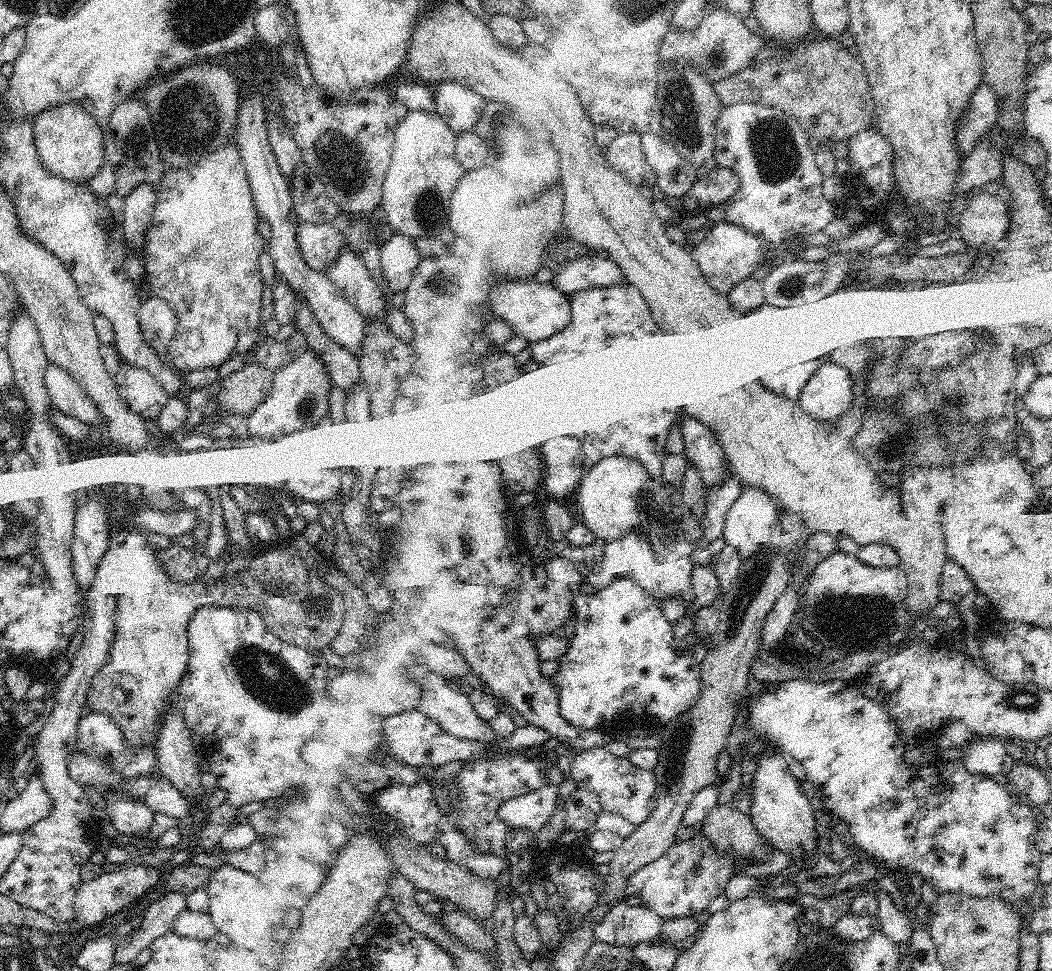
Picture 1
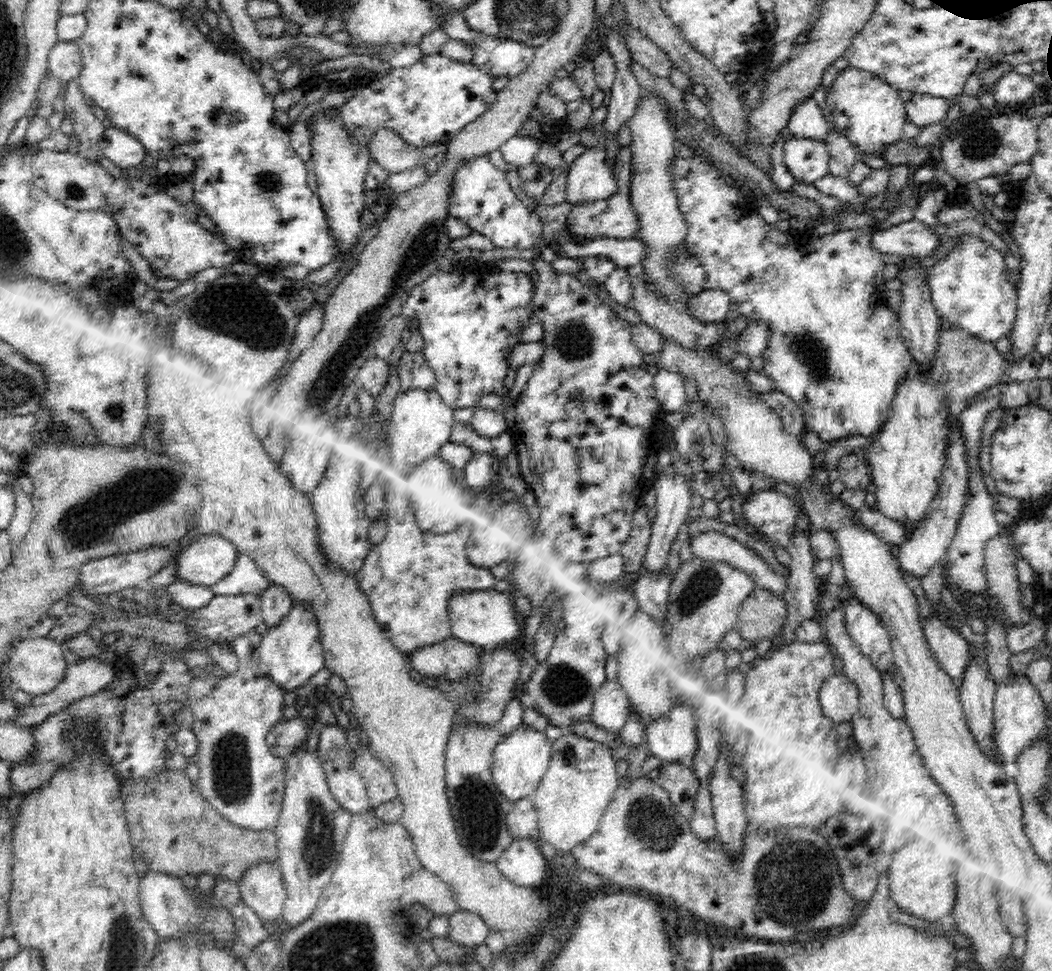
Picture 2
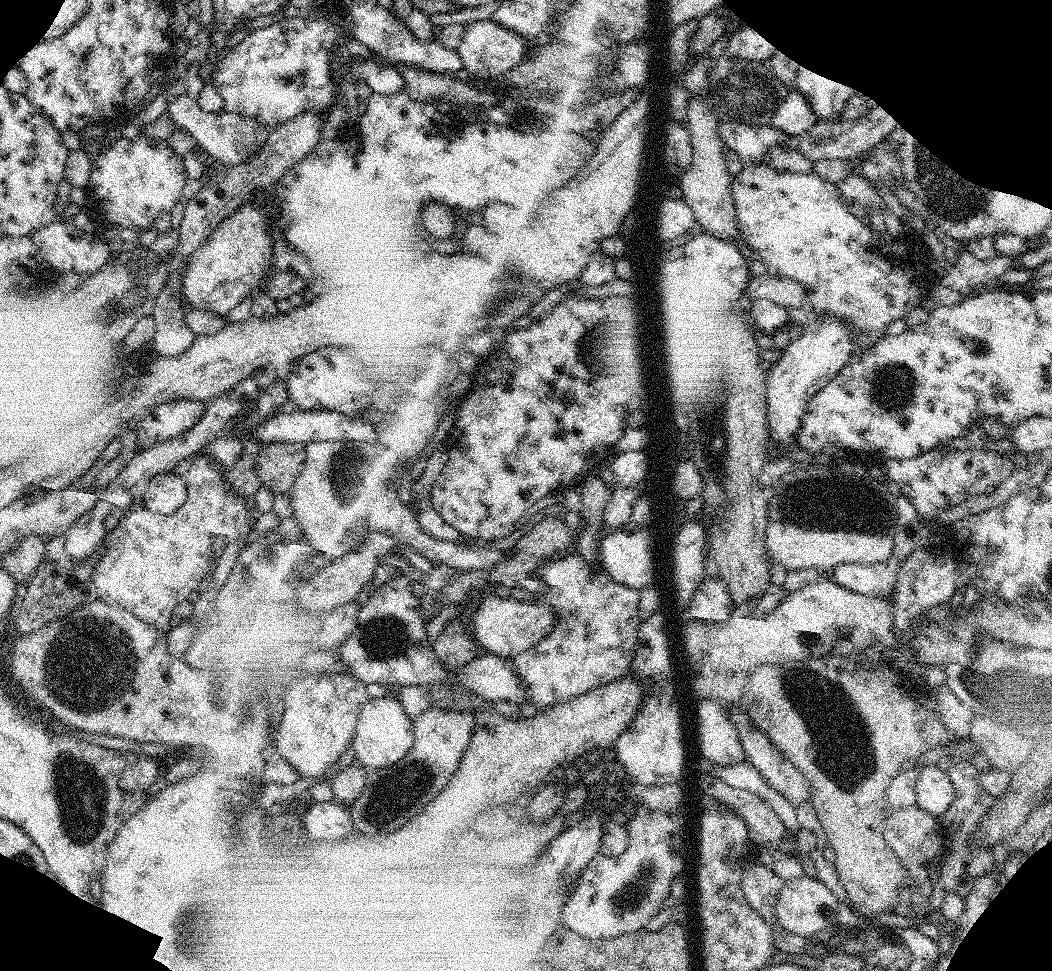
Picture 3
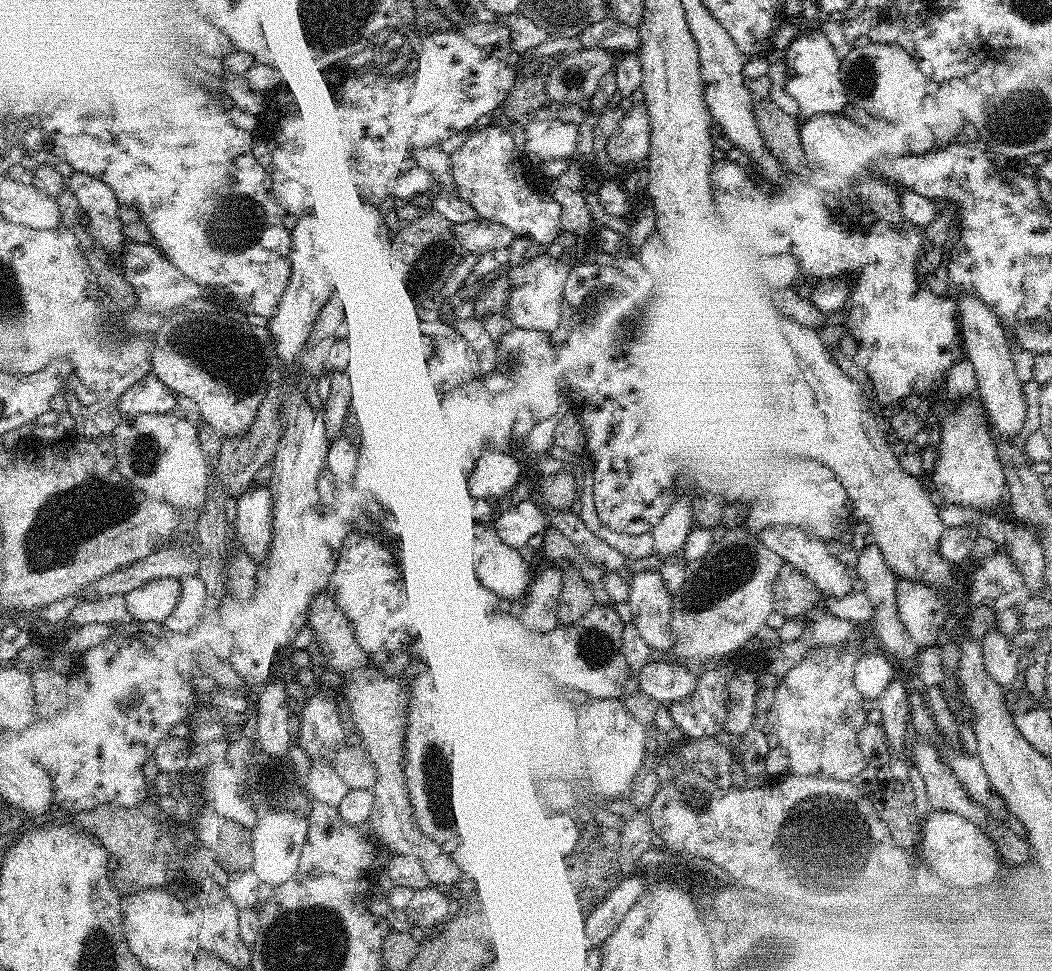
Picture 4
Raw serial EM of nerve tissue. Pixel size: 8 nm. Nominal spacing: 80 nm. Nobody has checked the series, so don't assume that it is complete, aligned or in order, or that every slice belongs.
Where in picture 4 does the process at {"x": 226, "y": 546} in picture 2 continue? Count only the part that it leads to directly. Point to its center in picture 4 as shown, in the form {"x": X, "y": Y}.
{"x": 154, "y": 602}

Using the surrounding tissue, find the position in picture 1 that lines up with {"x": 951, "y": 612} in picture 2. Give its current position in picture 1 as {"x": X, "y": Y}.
{"x": 59, "y": 422}

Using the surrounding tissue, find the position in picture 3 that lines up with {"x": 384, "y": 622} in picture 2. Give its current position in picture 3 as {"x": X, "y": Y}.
{"x": 583, "y": 684}

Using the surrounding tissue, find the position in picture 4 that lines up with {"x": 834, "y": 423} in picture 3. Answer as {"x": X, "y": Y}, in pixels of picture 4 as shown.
{"x": 263, "y": 283}

